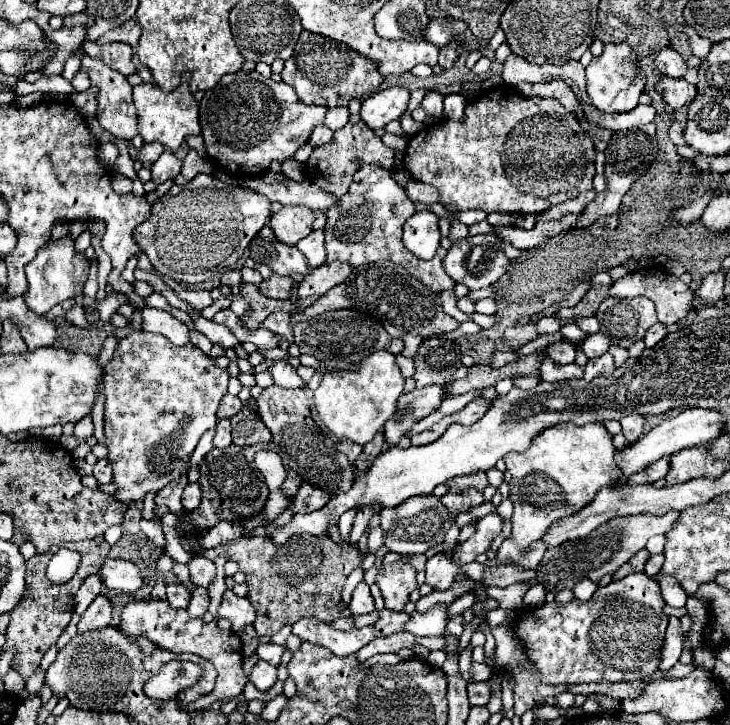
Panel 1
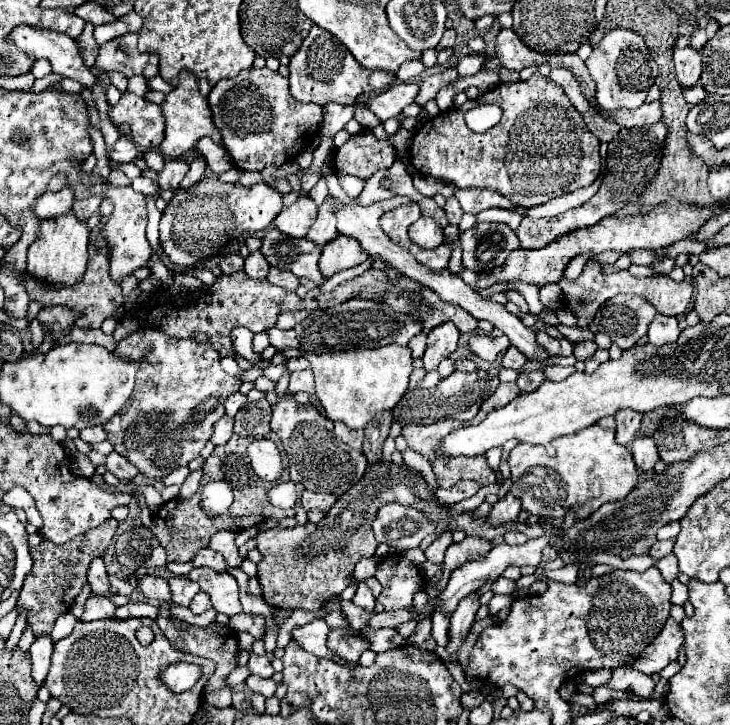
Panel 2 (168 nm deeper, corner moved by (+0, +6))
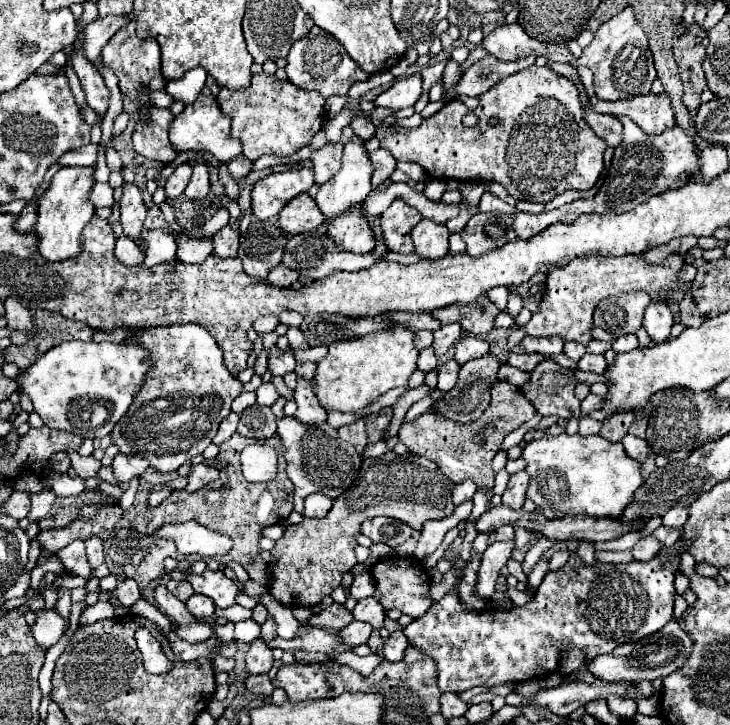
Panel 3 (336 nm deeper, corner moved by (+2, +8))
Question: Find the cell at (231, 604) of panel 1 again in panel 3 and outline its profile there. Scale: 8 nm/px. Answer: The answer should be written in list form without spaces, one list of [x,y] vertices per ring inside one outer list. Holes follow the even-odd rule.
[[[206,570],[200,576],[190,576],[188,582],[192,584],[194,592],[204,594],[214,600],[216,608],[230,608],[236,604],[236,594],[238,594],[238,584],[230,578],[224,576],[224,572],[212,572]]]

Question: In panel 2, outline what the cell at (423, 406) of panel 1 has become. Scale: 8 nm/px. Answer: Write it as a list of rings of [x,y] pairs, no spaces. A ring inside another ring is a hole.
[[[476,368],[472,372],[452,372],[446,380],[438,382],[438,386],[434,388],[408,390],[402,396],[402,400],[394,406],[394,420],[398,420],[404,426],[406,424],[434,424],[436,420],[442,420],[442,418],[468,422],[478,414],[482,402],[490,398],[490,394],[494,394],[498,384],[500,384],[498,376],[492,376],[482,368]]]

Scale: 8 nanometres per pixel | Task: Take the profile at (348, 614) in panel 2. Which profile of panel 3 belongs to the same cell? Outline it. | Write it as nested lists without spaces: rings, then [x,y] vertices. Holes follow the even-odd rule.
[[[330,604],[328,608],[324,608],[320,614],[314,614],[310,624],[312,626],[320,626],[320,628],[332,628],[332,630],[342,630],[346,628],[350,622],[354,620],[352,612],[344,606],[344,604]]]

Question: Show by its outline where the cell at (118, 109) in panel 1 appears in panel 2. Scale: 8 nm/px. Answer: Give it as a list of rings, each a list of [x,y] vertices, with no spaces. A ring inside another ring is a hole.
[[[124,94],[120,102],[112,108],[110,120],[118,124],[128,124],[136,144],[144,150],[158,148],[162,144],[164,122],[162,108],[154,102],[138,98],[134,94]]]

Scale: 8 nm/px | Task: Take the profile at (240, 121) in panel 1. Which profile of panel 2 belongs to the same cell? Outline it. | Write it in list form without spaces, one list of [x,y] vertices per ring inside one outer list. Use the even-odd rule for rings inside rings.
[[[250,68],[236,78],[220,80],[210,96],[208,104],[214,114],[214,126],[222,132],[224,148],[230,152],[238,170],[262,170],[266,166],[282,166],[294,160],[302,148],[306,148],[322,122],[322,106],[304,104],[292,98],[288,78],[278,72]]]

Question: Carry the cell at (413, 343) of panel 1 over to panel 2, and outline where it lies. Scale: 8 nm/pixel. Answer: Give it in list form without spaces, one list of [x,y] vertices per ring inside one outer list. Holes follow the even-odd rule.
[[[422,332],[422,334],[414,336],[408,346],[412,348],[412,356],[414,356],[414,358],[420,358],[420,356],[424,354],[424,350],[426,350],[426,334]]]

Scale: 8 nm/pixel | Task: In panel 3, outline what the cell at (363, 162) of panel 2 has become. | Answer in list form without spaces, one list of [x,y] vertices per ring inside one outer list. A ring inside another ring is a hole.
[[[378,148],[374,152],[368,152],[368,158],[374,166],[374,174],[372,174],[372,186],[376,184],[382,184],[384,180],[388,180],[388,176],[394,172],[396,168],[396,158],[384,150],[384,148]]]

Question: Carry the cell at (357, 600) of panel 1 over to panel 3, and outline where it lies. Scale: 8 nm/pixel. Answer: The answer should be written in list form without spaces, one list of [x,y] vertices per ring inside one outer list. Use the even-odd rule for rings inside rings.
[[[362,598],[358,600],[356,608],[354,608],[354,618],[362,620],[362,622],[370,622],[376,630],[382,628],[382,620],[384,620],[384,608],[374,600],[374,598]]]

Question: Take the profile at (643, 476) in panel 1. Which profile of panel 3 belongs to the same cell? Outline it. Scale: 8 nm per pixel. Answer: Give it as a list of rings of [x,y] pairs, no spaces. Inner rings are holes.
[[[626,434],[624,436],[624,440],[622,440],[622,444],[624,444],[624,450],[626,450],[626,454],[632,458],[632,460],[636,460],[636,462],[644,462],[646,458],[650,458],[650,446],[648,446],[648,442],[646,440],[642,440],[642,438],[638,438],[638,436],[632,436],[632,434]]]

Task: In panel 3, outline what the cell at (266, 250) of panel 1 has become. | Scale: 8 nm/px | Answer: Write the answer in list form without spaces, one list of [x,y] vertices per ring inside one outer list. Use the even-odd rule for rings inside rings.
[[[320,226],[318,230],[314,232],[308,232],[308,234],[296,234],[296,236],[290,236],[288,242],[286,242],[286,248],[284,248],[284,256],[282,256],[282,264],[290,270],[296,270],[298,274],[304,274],[312,280],[320,280],[320,278],[326,278],[334,272],[342,272],[342,270],[348,270],[348,272],[358,272],[358,270],[364,270],[372,264],[376,264],[380,260],[380,256],[386,252],[388,248],[384,244],[376,246],[374,252],[368,252],[364,256],[360,254],[352,254],[352,252],[340,252],[340,248],[336,248],[336,244],[332,244],[332,240],[328,240],[328,234],[326,234],[326,228]]]

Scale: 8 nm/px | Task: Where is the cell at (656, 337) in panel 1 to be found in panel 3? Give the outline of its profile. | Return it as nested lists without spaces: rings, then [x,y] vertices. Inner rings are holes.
[[[660,302],[660,304],[650,304],[644,312],[644,328],[652,342],[664,342],[670,338],[670,328],[674,324],[674,316],[670,308]]]

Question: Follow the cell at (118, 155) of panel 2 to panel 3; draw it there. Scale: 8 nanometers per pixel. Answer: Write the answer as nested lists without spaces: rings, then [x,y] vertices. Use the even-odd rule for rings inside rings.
[[[90,143],[76,150],[67,152],[64,156],[58,159],[58,164],[61,166],[83,166],[88,167],[96,163],[97,160],[97,145]]]

